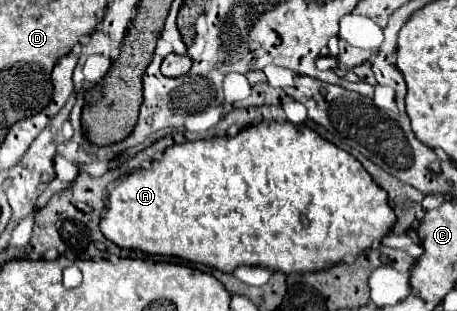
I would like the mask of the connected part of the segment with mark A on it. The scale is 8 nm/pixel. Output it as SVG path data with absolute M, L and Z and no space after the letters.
M262 121L258 125L242 129L234 137L214 137L206 141L192 141L192 143L180 143L170 145L160 161L152 161L150 169L136 169L134 173L122 177L122 181L110 191L106 213L100 219L100 231L106 239L116 243L124 249L138 249L144 253L156 253L156 255L174 255L182 257L186 261L202 263L214 269L220 269L224 273L232 273L238 265L262 265L270 267L274 271L284 273L304 273L304 271L318 271L326 265L334 265L342 261L346 255L358 255L364 249L372 247L376 241L388 235L390 227L394 225L396 215L388 205L388 193L370 179L370 175L364 171L364 167L346 151L338 149L330 141L322 139L316 131L302 127L300 135L296 127L288 121L276 123L276 121Z

